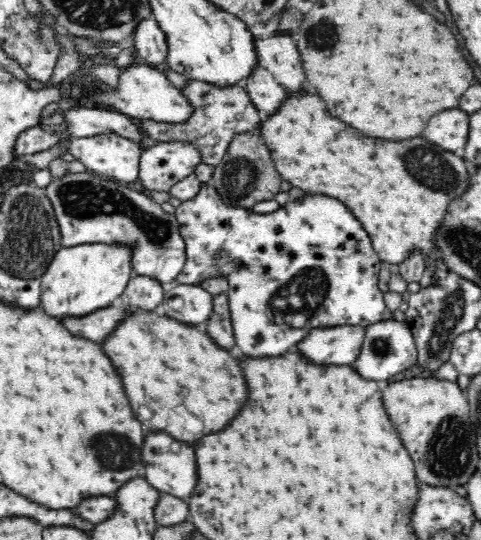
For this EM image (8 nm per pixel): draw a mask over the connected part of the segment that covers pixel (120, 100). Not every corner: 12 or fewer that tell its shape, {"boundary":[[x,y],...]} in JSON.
{"boundary":[[160,68],[121,71],[114,91],[95,93],[137,121],[185,124],[189,97]]}

